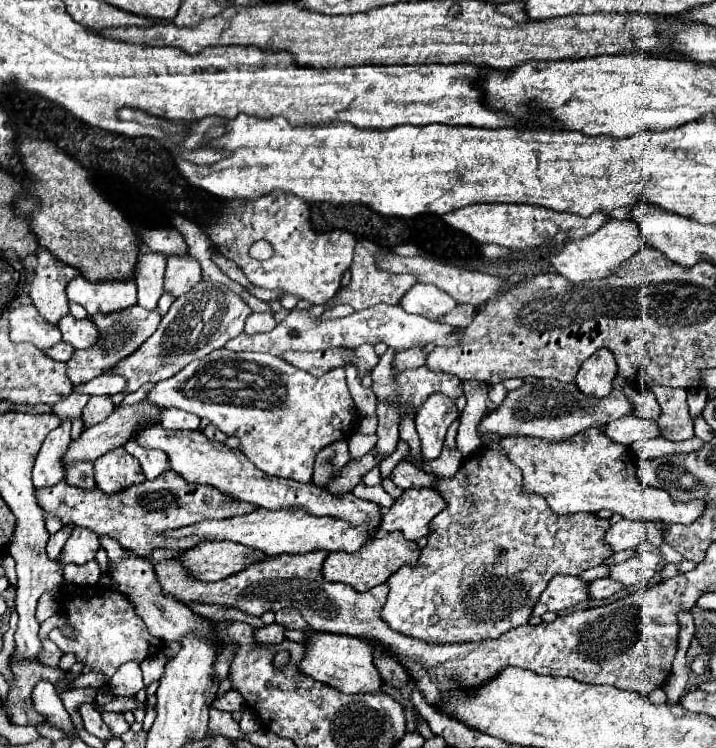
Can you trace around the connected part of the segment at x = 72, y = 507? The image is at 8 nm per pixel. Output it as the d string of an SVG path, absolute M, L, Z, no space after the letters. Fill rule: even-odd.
M170 469L158 479L132 485L126 491L114 495L100 493L98 489L76 489L66 485L66 481L60 481L54 487L38 489L36 499L44 511L56 513L64 525L78 525L98 535L110 535L112 539L120 541L120 545L142 557L150 555L150 551L154 549L166 547L168 539L162 535L164 531L194 525L204 519L226 519L234 515L244 515L258 509L258 505L250 505L244 501L222 501L222 493L218 493L218 489L210 485L188 483Z

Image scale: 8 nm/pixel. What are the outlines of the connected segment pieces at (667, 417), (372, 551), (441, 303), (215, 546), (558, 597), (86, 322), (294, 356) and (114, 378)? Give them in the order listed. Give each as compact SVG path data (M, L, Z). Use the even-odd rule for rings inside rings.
M662 385L650 387L662 407L662 415L658 419L662 437L670 441L684 441L694 437L694 425L690 421L690 411L686 405L686 389L672 389Z
M392 531L388 535L382 537L374 537L370 539L360 551L356 553L330 553L324 559L322 565L322 577L326 581L332 583L346 583L356 591L368 591L380 583L384 583L392 573L396 573L402 565L414 565L418 563L418 555L420 555L420 547L414 541L404 539L402 533Z
M416 283L414 287L410 287L400 301L402 309L428 319L438 319L440 315L450 313L456 305L458 303L448 293L444 293L434 285L424 285L424 283Z
M202 541L174 559L180 561L182 567L198 581L220 581L264 557L264 553L238 543Z
M558 575L554 577L548 587L544 589L540 601L534 607L534 615L544 615L546 611L562 611L576 607L582 601L588 601L588 583L582 581L580 577L570 577L570 575Z
M70 313L58 321L58 327L62 331L62 341L72 345L74 349L86 349L94 345L98 331L94 329L94 323L90 319L74 319Z
M326 349L326 351L314 351L314 353L284 353L282 359L286 359L288 363L292 363L294 367L308 371L312 375L324 375L330 369L336 367L346 367L348 363L354 363L354 349Z
M100 375L90 383L74 387L74 391L86 395L116 395L126 391L126 381L120 375Z

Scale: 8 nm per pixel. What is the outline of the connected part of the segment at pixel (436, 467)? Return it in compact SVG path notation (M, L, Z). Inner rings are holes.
M444 445L444 449L442 449L438 459L434 459L434 461L422 459L422 469L428 471L428 473L440 475L440 477L454 477L454 473L458 471L460 463L462 463L462 453L458 451L458 447L450 449L448 445Z

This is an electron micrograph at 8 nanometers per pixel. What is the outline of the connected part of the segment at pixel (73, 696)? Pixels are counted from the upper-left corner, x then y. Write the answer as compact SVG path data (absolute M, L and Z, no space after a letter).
M60 681L57 692L62 699L64 707L66 707L66 711L70 713L70 719L72 719L74 727L82 727L82 719L80 719L80 715L76 711L82 704L95 701L97 689L92 687L68 689L64 681Z

